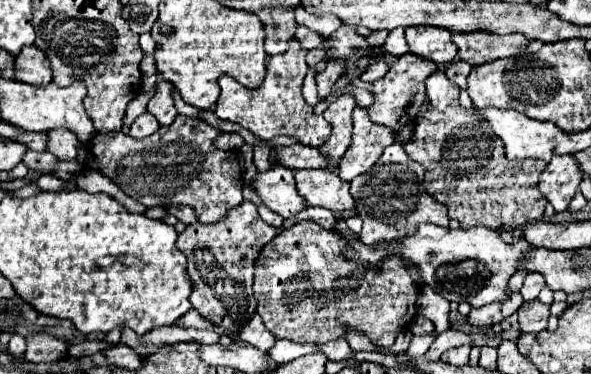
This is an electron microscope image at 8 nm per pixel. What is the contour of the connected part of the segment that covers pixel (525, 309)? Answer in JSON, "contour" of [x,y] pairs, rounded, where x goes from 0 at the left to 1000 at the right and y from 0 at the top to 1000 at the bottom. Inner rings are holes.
{"contour":[[[902,802],[895,813],[885,813],[878,824],[878,872],[882,872],[882,888],[915,888],[926,877],[926,856],[932,845],[929,834],[932,818],[926,813],[915,813],[912,802]]]}

